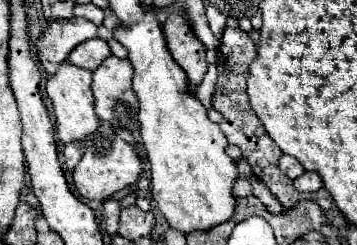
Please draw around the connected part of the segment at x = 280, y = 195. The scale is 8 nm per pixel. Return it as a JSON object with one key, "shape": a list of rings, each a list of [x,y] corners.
{"shape":[[[228,18],[220,48],[218,48],[218,82],[216,82],[216,90],[214,90],[214,102],[212,106],[224,116],[220,122],[220,128],[226,136],[226,140],[230,144],[236,144],[242,150],[242,156],[248,160],[248,164],[252,166],[252,172],[274,192],[274,196],[282,202],[282,204],[294,204],[300,200],[314,200],[318,202],[326,212],[330,210],[330,206],[334,206],[334,200],[330,196],[330,192],[326,188],[320,188],[318,192],[298,192],[292,184],[292,180],[288,180],[288,176],[284,176],[278,169],[278,160],[282,156],[280,148],[276,148],[274,140],[268,136],[268,132],[264,132],[264,126],[260,124],[258,116],[252,112],[250,104],[248,104],[248,94],[246,94],[246,80],[248,80],[248,72],[250,72],[250,64],[256,60],[256,46],[252,42],[252,38],[240,30],[238,22],[234,18]]]}

